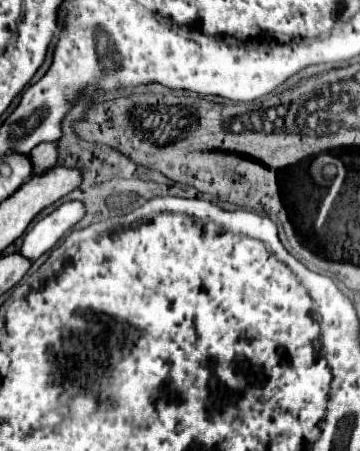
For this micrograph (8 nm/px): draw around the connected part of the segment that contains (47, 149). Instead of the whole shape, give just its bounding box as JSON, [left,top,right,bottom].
[31,142,55,176]

